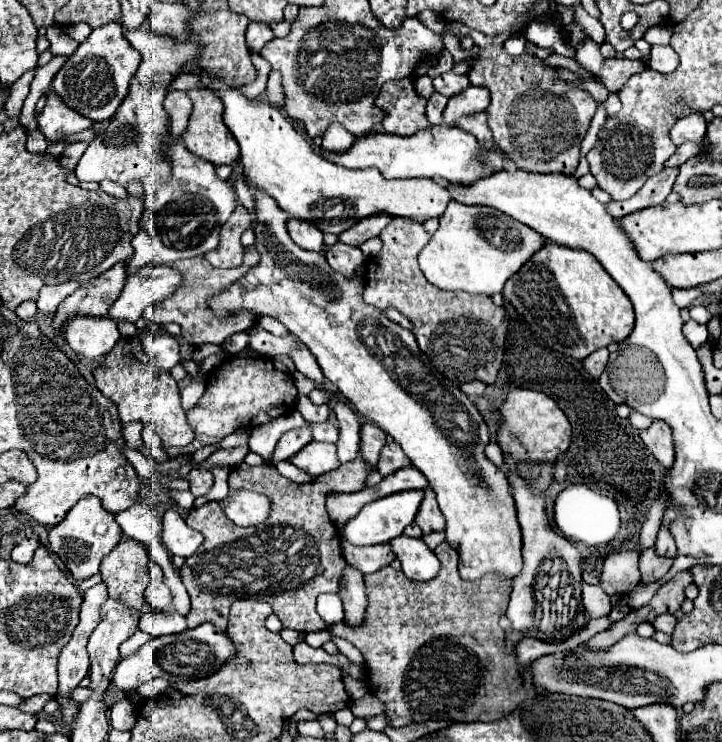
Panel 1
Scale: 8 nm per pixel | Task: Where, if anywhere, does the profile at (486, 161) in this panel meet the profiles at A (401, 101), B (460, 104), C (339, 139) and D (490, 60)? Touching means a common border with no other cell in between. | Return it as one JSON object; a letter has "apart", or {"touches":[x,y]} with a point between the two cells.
{"A":{"touches":[406,136]},"B":{"touches":[447,125]},"C":{"touches":[339,153]},"D":{"touches":[505,152]}}

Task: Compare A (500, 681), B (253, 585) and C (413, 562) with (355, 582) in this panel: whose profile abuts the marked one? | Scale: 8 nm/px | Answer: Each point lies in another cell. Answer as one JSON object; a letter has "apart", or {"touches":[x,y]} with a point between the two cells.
{"A":{"touches":[365,609]},"B":{"touches":[342,578]},"C":"apart"}

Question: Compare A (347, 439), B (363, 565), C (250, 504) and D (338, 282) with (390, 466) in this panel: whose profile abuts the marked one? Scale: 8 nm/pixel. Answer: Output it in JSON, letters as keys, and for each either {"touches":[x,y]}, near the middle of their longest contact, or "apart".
{"A":"apart","B":"apart","C":"apart","D":{"touches":[403,452]}}

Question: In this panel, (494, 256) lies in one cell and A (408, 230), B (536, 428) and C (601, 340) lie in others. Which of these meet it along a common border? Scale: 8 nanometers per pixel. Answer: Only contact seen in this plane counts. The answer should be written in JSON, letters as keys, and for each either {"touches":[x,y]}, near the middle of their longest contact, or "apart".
{"A":{"touches":[438,286]},"B":"apart","C":{"touches":[521,265]}}

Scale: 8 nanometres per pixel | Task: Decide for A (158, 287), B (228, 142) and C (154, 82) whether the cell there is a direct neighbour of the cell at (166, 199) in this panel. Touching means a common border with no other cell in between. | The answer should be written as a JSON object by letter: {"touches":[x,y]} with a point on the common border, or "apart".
{"A":{"touches":[149,264]},"B":{"touches":[196,154]},"C":{"touches":[169,162]}}

